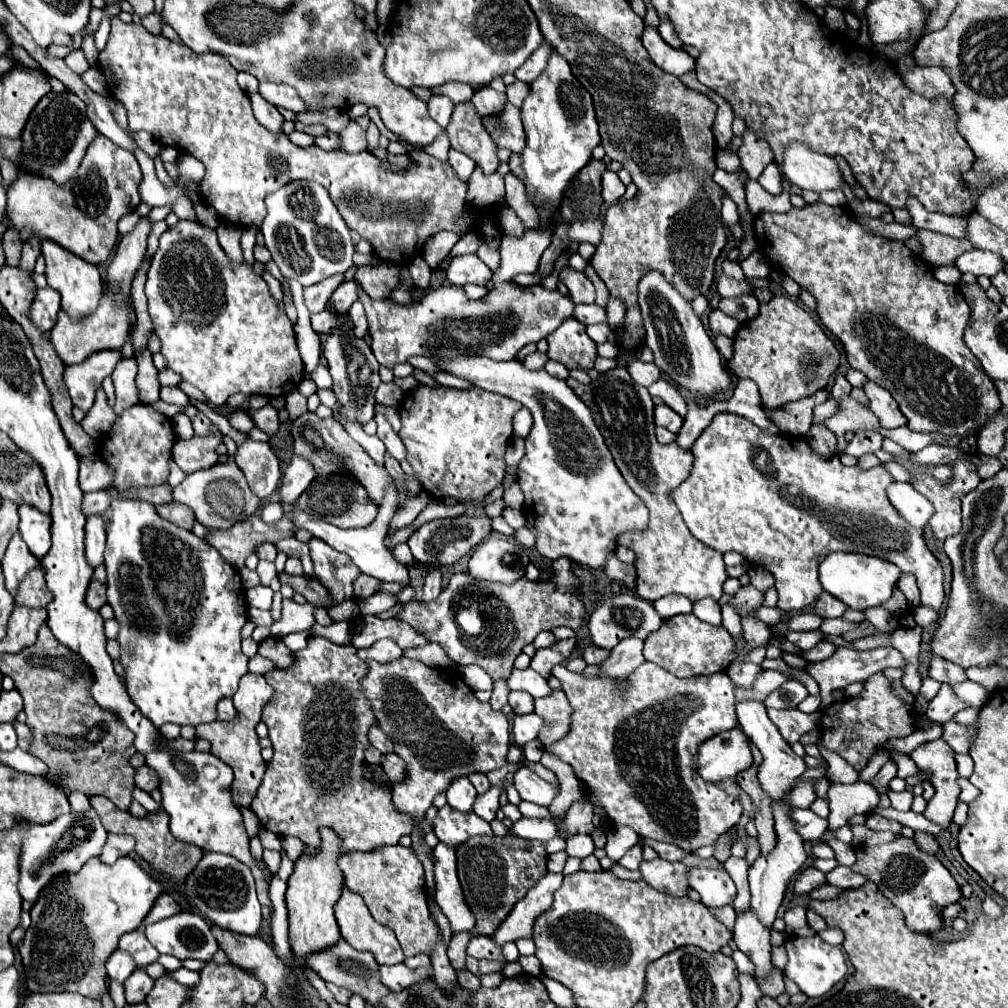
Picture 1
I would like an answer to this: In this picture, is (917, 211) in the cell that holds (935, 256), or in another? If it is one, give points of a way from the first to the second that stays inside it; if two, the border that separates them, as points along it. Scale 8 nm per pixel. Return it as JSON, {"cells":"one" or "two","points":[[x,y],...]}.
{"cells":"two","points":[[914,227],[917,227],[918,229],[930,229],[931,231],[942,233],[943,235],[948,235],[950,236],[950,238],[966,238]]}

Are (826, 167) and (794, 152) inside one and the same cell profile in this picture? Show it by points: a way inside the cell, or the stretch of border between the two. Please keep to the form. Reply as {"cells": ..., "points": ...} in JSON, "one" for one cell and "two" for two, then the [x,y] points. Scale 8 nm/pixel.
{"cells":"one","points":[[812,157]]}

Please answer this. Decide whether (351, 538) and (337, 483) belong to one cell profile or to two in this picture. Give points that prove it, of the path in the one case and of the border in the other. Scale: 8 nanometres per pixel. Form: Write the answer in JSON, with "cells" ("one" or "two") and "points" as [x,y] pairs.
{"cells":"two","points":[[295,502],[296,506],[300,507],[300,510],[307,511],[308,514],[324,519],[327,523],[340,528],[368,527],[377,517],[378,506]]}

